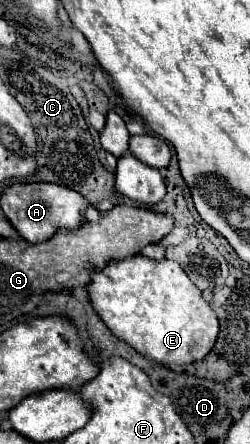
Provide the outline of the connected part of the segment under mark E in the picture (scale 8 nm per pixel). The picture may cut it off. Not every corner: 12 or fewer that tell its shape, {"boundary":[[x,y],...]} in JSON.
{"boundary":[[175,260],[91,272],[107,328],[161,366],[211,352],[215,312]]}

